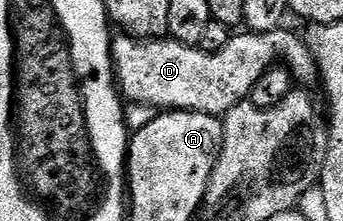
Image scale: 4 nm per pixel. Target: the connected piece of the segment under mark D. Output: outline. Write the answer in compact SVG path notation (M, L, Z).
M285 28L266 30L263 32L243 32L237 38L232 38L221 50L204 50L195 46L187 46L173 40L171 37L137 40L132 36L113 37L112 64L114 78L118 89L129 103L141 102L144 106L157 106L160 112L170 110L193 110L199 114L214 114L223 116L230 108L245 101L251 95L254 84L264 77L264 71L271 70L277 64L283 64L293 79L300 84L317 81L318 67L316 58L308 51L307 41L296 34L291 34Z

